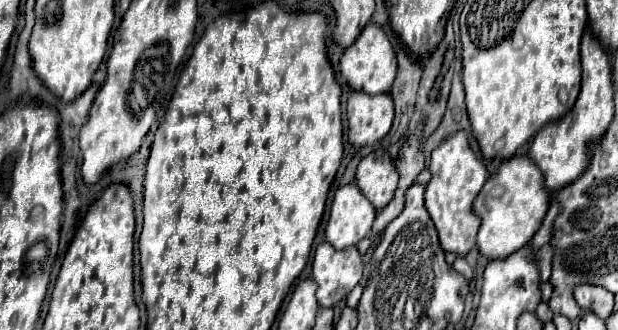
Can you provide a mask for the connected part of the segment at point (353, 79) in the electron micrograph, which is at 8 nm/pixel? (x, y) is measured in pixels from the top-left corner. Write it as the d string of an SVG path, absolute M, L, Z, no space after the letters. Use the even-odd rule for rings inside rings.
M369 22L359 34L359 38L355 40L355 44L345 50L345 54L341 56L341 74L353 90L359 90L371 96L391 90L397 74L397 56L387 34L381 30L379 24Z

